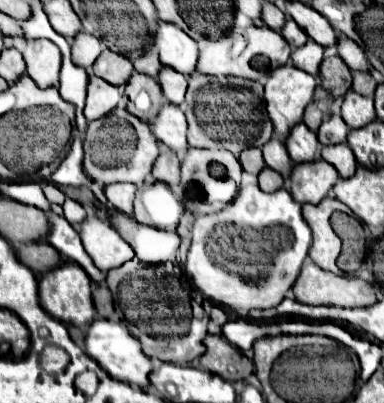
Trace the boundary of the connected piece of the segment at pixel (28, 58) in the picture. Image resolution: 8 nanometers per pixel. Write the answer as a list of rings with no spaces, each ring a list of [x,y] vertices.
[[[30,39],[24,49],[26,73],[36,81],[40,89],[58,87],[60,73],[60,49],[48,39]]]

